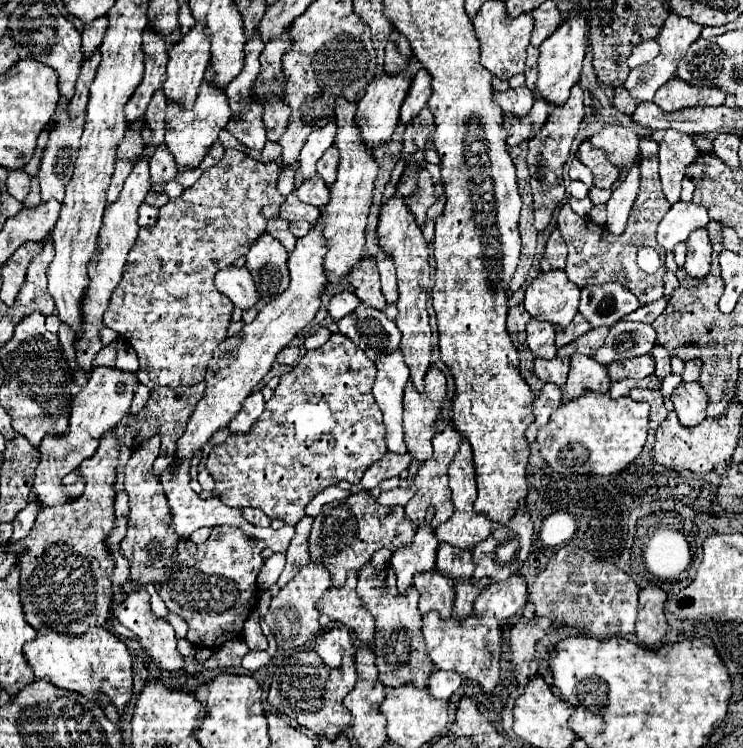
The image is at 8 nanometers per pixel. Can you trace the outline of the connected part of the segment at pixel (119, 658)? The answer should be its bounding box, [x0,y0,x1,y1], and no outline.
[24,627,132,715]

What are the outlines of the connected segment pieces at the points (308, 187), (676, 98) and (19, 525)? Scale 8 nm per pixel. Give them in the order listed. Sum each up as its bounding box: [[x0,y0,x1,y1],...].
[[296,177,330,207],[654,77,726,111],[12,497,40,541]]

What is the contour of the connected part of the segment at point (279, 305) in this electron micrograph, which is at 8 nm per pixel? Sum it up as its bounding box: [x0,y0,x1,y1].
[174,225,326,463]

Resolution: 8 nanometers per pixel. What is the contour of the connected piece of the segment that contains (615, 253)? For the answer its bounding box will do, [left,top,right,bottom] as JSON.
[558,157,670,303]

